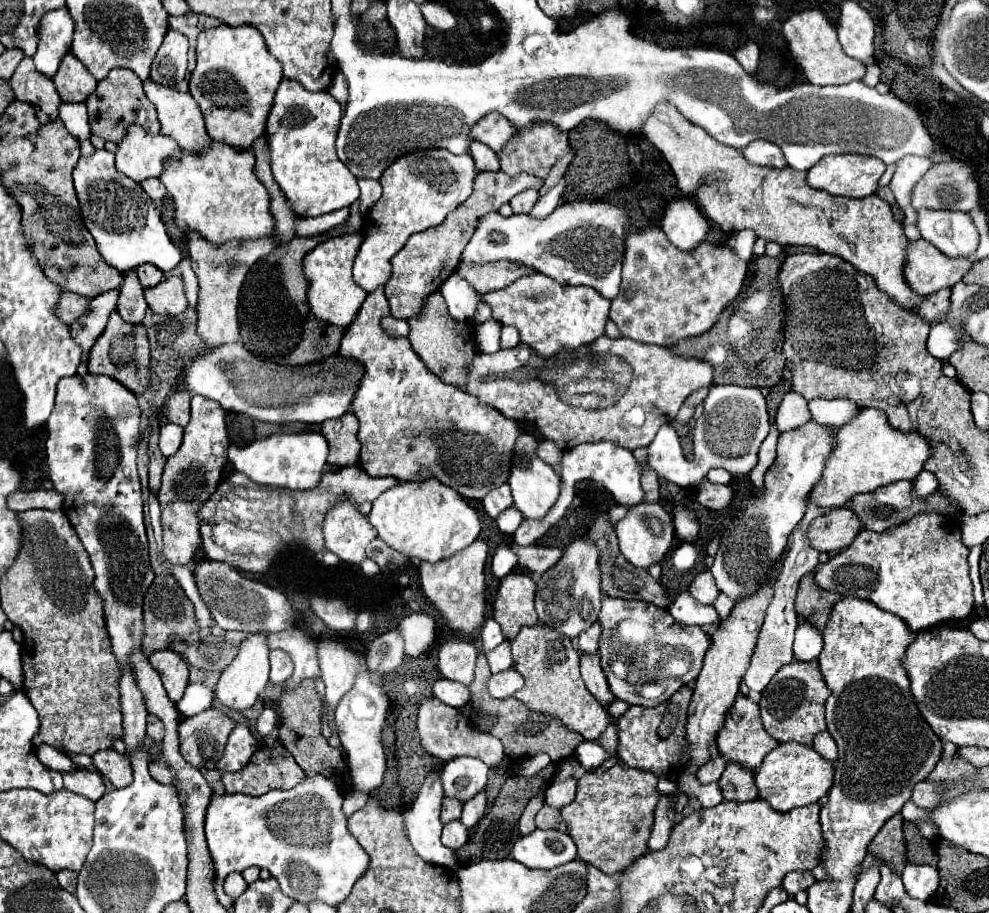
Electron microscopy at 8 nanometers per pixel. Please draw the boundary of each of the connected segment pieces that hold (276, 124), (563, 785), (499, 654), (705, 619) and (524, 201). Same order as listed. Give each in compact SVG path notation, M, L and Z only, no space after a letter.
M282 79L266 123L266 137L274 181L298 217L318 217L338 211L352 205L360 195L356 177L336 157L334 143L340 117L342 107L328 91L310 93L298 81Z
M564 779L564 781L556 781L552 783L548 789L546 789L546 803L550 807L556 807L556 809L562 809L564 805L568 805L574 795L576 795L576 779Z
M504 641L500 647L490 649L490 651L482 651L482 647L476 647L476 649L486 655L492 673L500 673L500 671L506 671L506 669L512 667L512 653L510 653L510 643L508 641Z
M680 597L670 607L670 613L676 621L680 621L684 625L716 625L720 621L718 613L712 605L708 605L708 607L698 605L696 609L680 609Z
M526 189L526 191L518 193L518 195L510 201L510 205L512 205L514 213L528 213L528 211L534 207L536 201L538 201L538 191L536 191L536 189Z

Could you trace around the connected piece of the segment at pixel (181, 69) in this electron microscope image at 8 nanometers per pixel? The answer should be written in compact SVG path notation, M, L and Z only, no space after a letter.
M170 29L164 37L162 47L156 53L150 79L166 87L176 87L176 83L182 81L186 75L186 51L188 39Z

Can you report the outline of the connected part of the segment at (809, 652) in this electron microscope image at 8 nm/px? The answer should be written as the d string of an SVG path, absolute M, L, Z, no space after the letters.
M802 621L796 629L794 639L794 659L798 661L812 661L816 659L823 649L821 633L810 623Z

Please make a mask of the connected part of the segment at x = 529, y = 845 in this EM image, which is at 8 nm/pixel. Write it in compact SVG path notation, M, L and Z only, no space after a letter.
M536 829L520 837L510 855L528 869L554 869L576 859L576 845L570 835L562 831Z

